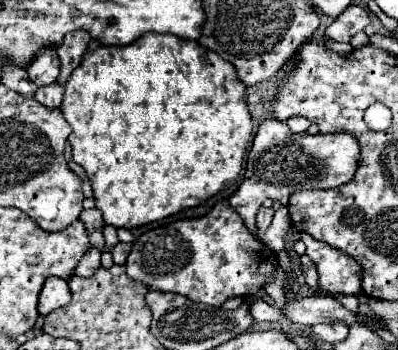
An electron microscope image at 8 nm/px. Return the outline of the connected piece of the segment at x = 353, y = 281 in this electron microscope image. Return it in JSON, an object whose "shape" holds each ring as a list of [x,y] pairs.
{"shape":[[[301,233],[301,239],[307,245],[307,255],[317,267],[319,287],[325,293],[361,293],[361,265],[355,259],[307,233]]]}

